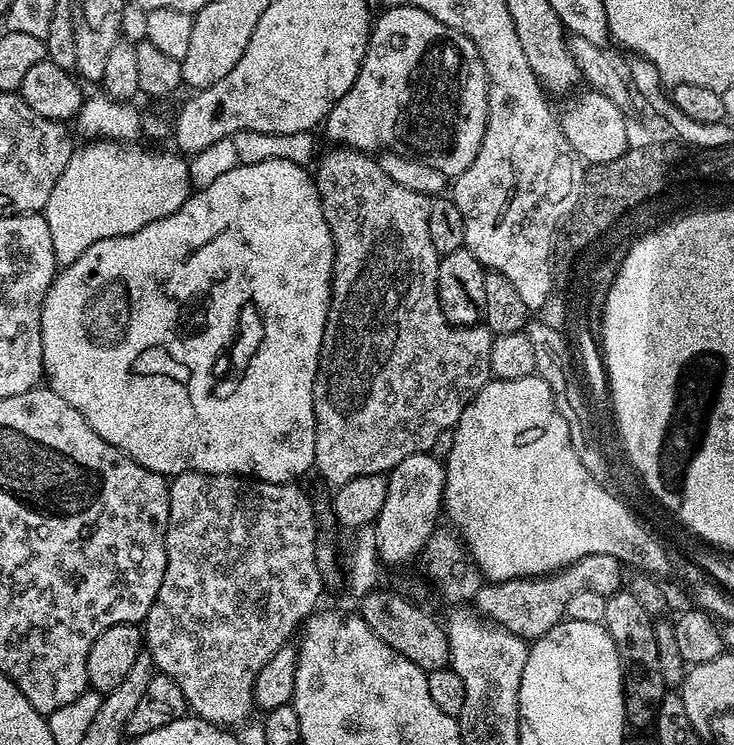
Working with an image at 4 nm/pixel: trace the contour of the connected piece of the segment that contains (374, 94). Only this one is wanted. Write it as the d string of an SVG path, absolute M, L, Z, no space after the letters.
M401 6L384 8L381 13L375 17L358 78L354 78L354 86L350 86L334 110L330 110L322 132L336 146L347 146L365 154L381 150L399 152L434 166L434 170L442 170L445 178L461 176L466 166L474 162L488 125L488 79L484 60L466 34L438 22L438 18L426 14L426 10Z

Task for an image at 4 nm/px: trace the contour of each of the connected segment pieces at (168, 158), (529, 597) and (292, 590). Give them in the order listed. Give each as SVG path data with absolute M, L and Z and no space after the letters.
M109 139L81 144L72 151L66 170L54 182L50 202L42 213L50 226L50 242L54 242L60 266L74 262L102 238L134 234L142 226L174 214L194 191L189 161L175 151L151 152L140 142Z
M590 554L558 569L557 572L549 572L547 576L523 576L513 580L485 583L474 597L474 608L479 615L510 630L510 634L518 634L523 640L531 642L565 619L566 602L570 602L573 594L590 590L607 598L621 591L626 580L626 572L624 574L623 571L625 572L625 569L618 557L610 554Z
M184 472L171 481L170 518L166 530L166 546L168 547L168 561L162 578L162 586L158 586L158 594L154 598L154 606L150 606L148 616L142 621L142 636L146 641L146 650L152 655L152 662L157 673L174 678L182 689L189 709L199 719L210 724L221 726L240 726L249 719L254 712L252 699L254 698L254 678L256 672L270 662L270 658L278 649L285 647L292 635L297 635L298 629L304 621L317 611L316 603L320 600L320 591L326 588L320 577L318 562L316 561L316 512L308 501L308 496L302 489L296 488L295 483L275 484L265 480L254 480L244 474L227 476L226 474L210 474L209 472Z

